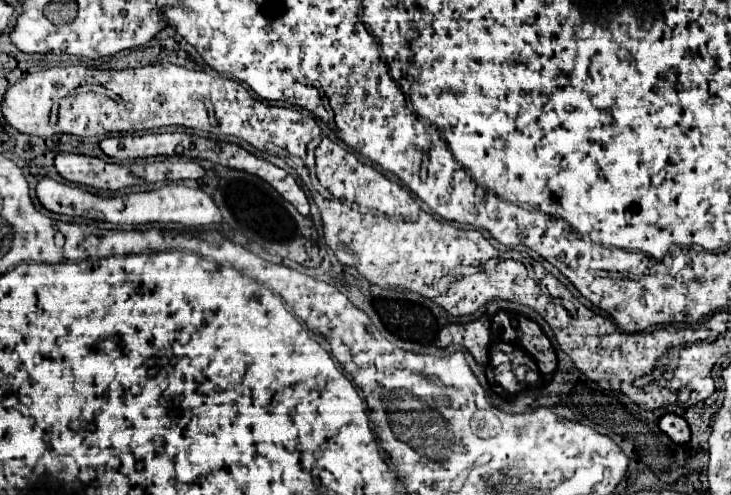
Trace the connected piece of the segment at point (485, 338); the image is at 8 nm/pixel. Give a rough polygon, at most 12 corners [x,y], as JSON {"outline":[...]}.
{"outline":[[491,320],[447,324],[437,334],[437,346],[465,346],[485,364]]}

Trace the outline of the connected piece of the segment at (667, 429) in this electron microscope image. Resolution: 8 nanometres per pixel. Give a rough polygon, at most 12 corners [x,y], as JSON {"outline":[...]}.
{"outline":[[661,416],[661,428],[673,442],[689,442],[691,432],[685,418]]}

